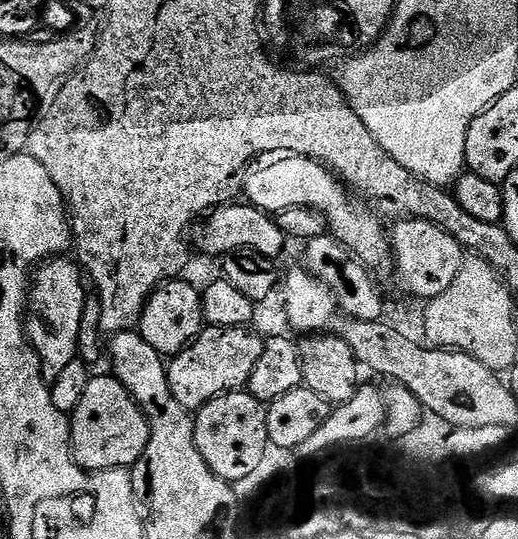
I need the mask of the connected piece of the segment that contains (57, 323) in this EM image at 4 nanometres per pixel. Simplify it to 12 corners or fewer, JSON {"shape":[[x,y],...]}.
{"shape":[[75,260],[31,274],[26,336],[49,383],[77,360],[85,278]]}

